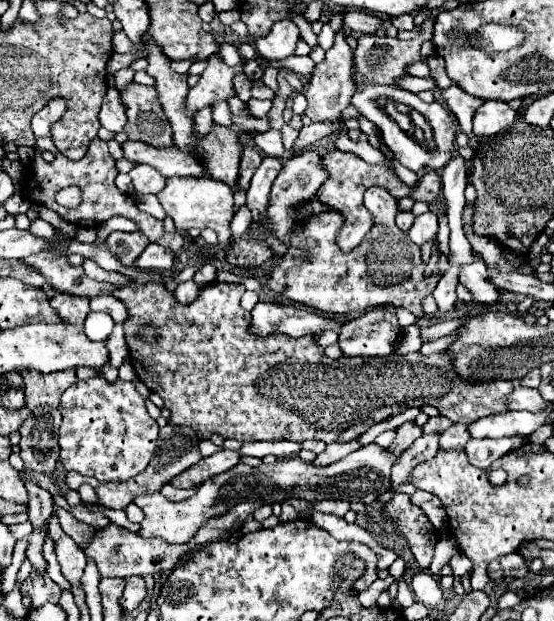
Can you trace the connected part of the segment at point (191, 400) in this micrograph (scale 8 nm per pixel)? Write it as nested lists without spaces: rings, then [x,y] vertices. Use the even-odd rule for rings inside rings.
[[[54,250],[26,256],[24,264],[44,272],[44,278],[56,292],[80,298],[112,294],[122,300],[130,312],[128,322],[124,322],[124,334],[132,368],[172,412],[170,424],[160,428],[158,448],[148,468],[132,480],[108,482],[96,488],[106,508],[124,510],[136,496],[158,492],[202,458],[198,442],[208,440],[214,432],[238,442],[304,442],[312,438],[326,444],[348,442],[364,434],[372,424],[424,404],[436,406],[452,422],[472,424],[478,418],[506,412],[504,402],[514,388],[508,380],[490,380],[484,384],[460,380],[448,352],[430,356],[420,352],[406,356],[390,354],[386,358],[344,356],[332,360],[314,342],[314,336],[252,336],[248,332],[250,312],[240,306],[240,298],[246,292],[242,284],[210,284],[196,302],[182,306],[164,284],[142,286],[130,282],[128,286],[114,288],[114,284],[90,280],[82,266],[70,266],[68,258],[58,256]],[[144,324],[158,326],[160,338],[156,344],[140,340],[138,330]]]

